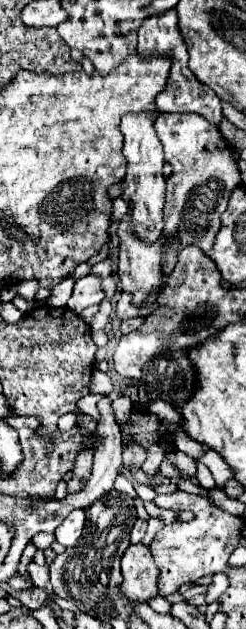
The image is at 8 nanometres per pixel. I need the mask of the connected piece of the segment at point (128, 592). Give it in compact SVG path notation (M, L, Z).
M143 544L129 546L121 558L121 572L123 572L121 594L129 598L129 602L149 604L149 600L159 596L157 588L159 570L147 546Z

